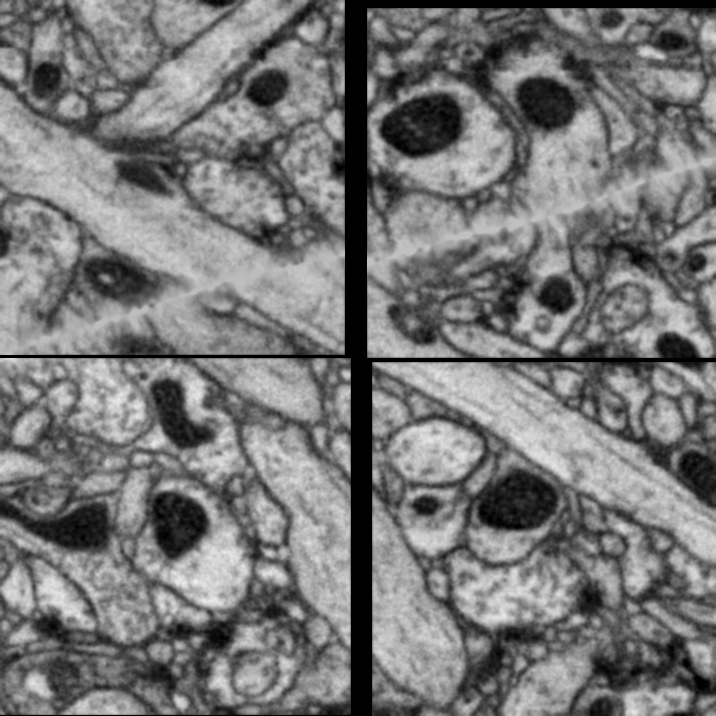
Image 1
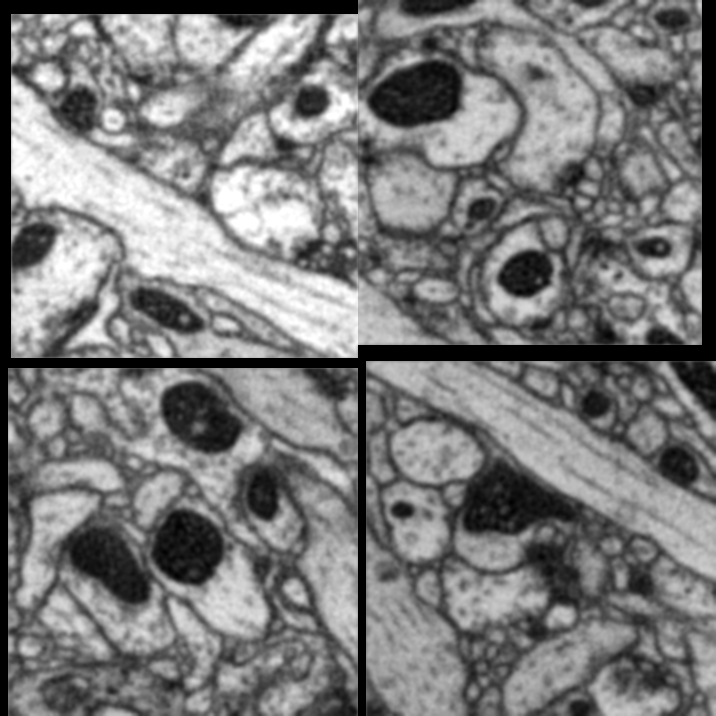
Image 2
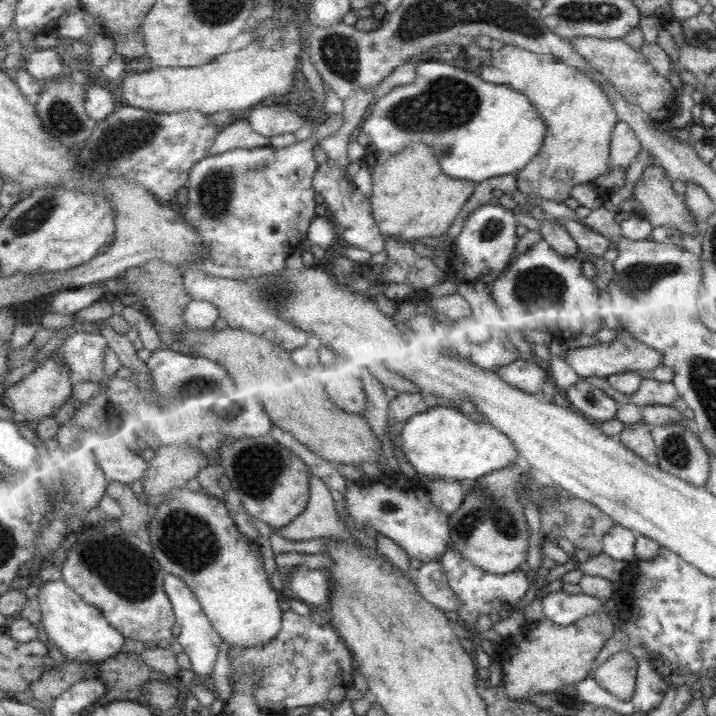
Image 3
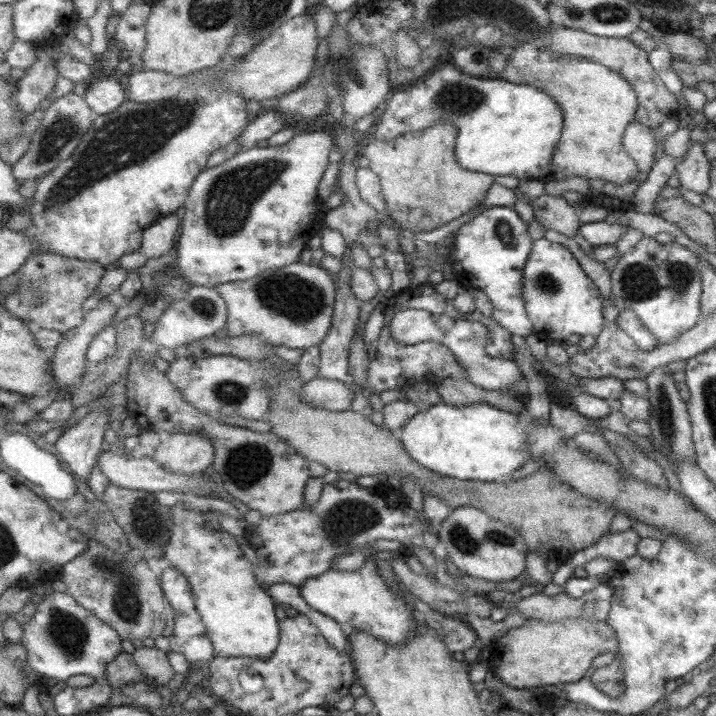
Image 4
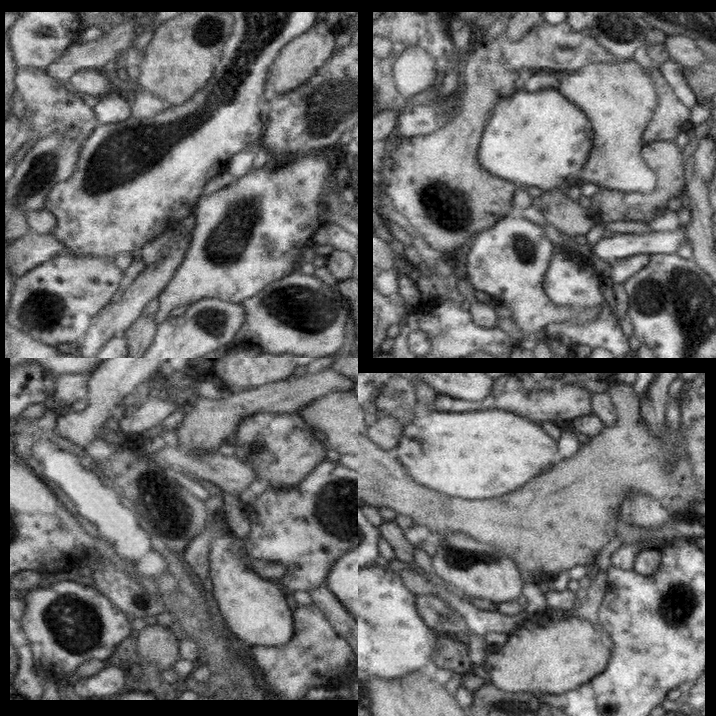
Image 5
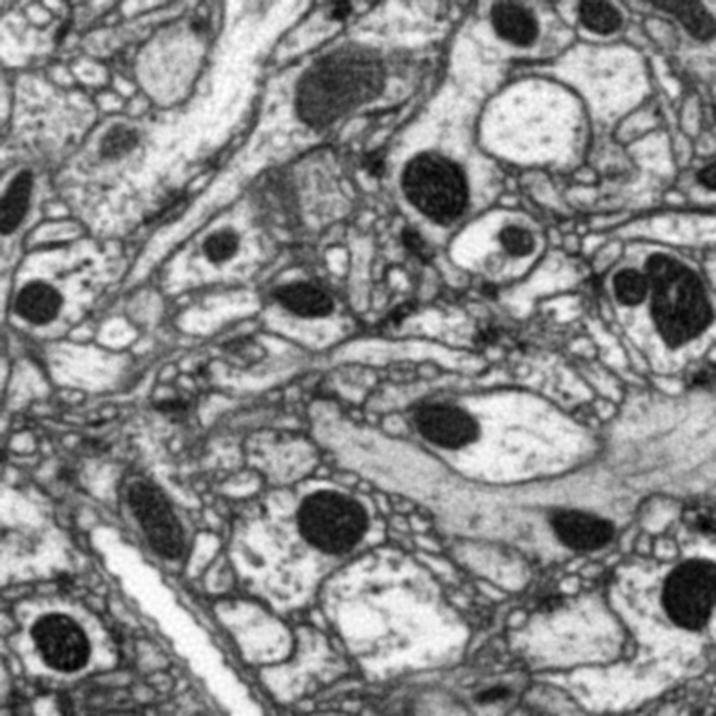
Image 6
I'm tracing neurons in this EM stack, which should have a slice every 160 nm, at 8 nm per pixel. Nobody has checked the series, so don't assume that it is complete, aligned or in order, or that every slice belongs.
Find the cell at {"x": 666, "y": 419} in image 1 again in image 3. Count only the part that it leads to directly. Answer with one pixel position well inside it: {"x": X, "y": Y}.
{"x": 637, "y": 437}

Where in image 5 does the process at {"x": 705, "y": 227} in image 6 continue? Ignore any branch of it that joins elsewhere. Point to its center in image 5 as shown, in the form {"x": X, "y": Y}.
{"x": 615, "y": 249}

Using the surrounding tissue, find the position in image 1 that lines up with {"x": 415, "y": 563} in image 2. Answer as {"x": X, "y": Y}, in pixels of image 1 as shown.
{"x": 428, "y": 561}

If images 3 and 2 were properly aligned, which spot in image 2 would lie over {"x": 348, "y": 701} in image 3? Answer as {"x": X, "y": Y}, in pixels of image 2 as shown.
{"x": 350, "y": 713}

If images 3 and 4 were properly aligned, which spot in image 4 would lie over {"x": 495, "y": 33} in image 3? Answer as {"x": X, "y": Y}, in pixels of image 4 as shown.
{"x": 501, "y": 31}

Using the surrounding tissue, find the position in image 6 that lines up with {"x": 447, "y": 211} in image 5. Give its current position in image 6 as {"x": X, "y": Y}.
{"x": 432, "y": 199}

